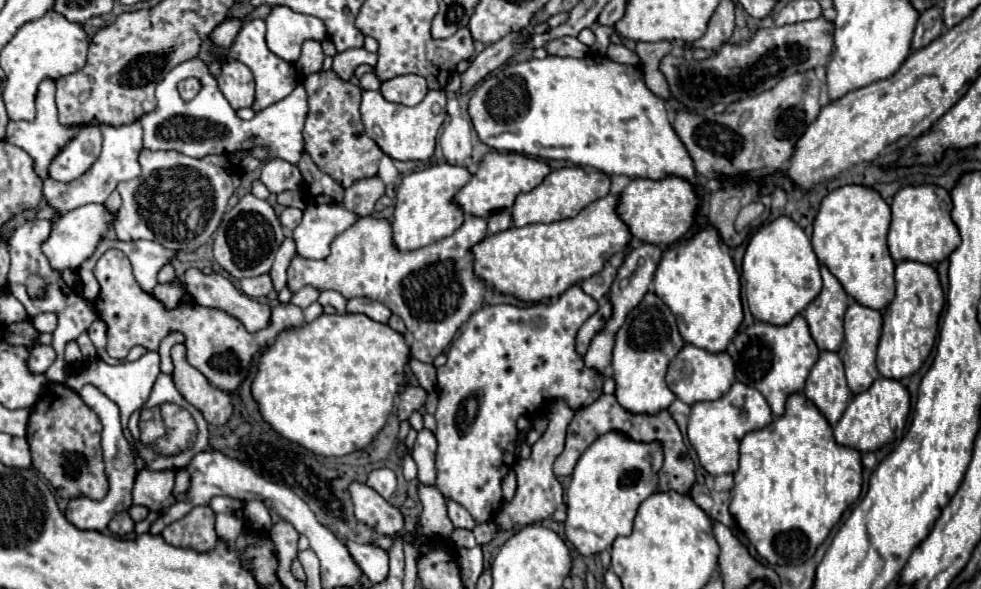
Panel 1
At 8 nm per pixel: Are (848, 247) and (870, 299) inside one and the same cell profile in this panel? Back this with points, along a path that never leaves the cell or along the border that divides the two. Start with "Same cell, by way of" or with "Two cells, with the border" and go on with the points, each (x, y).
Same cell, by way of (864, 254)

